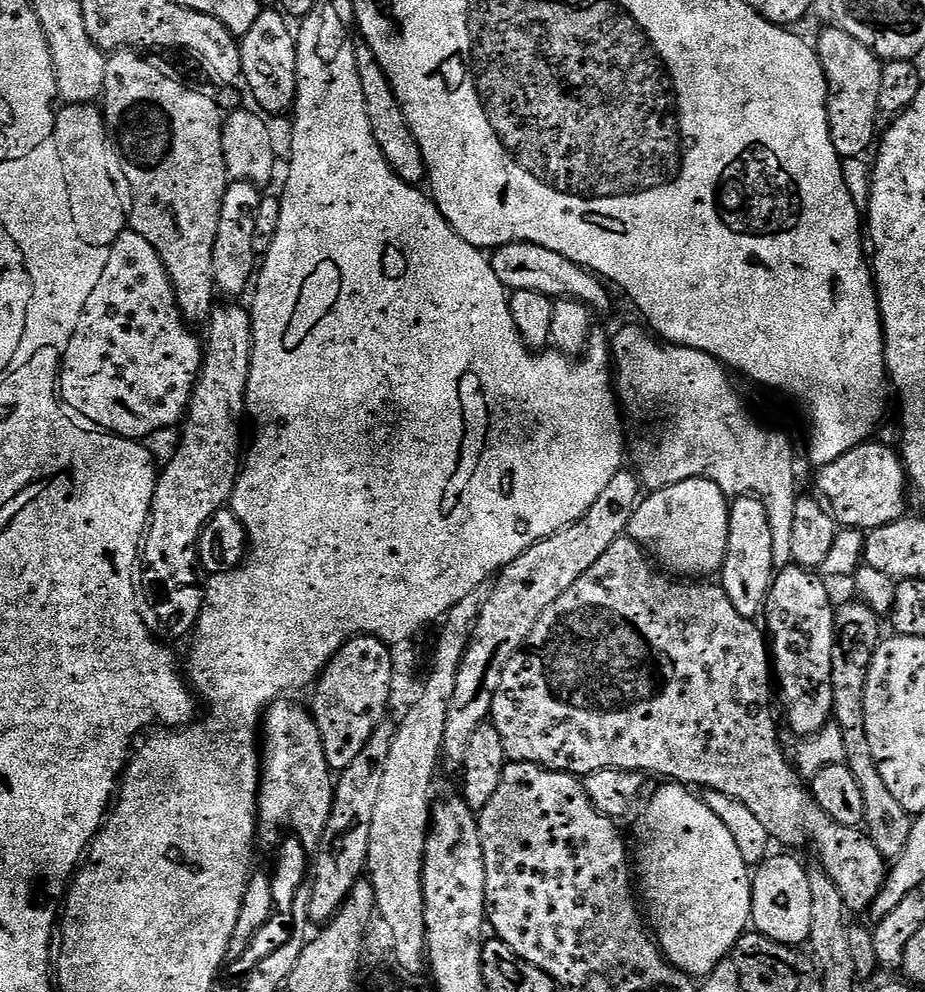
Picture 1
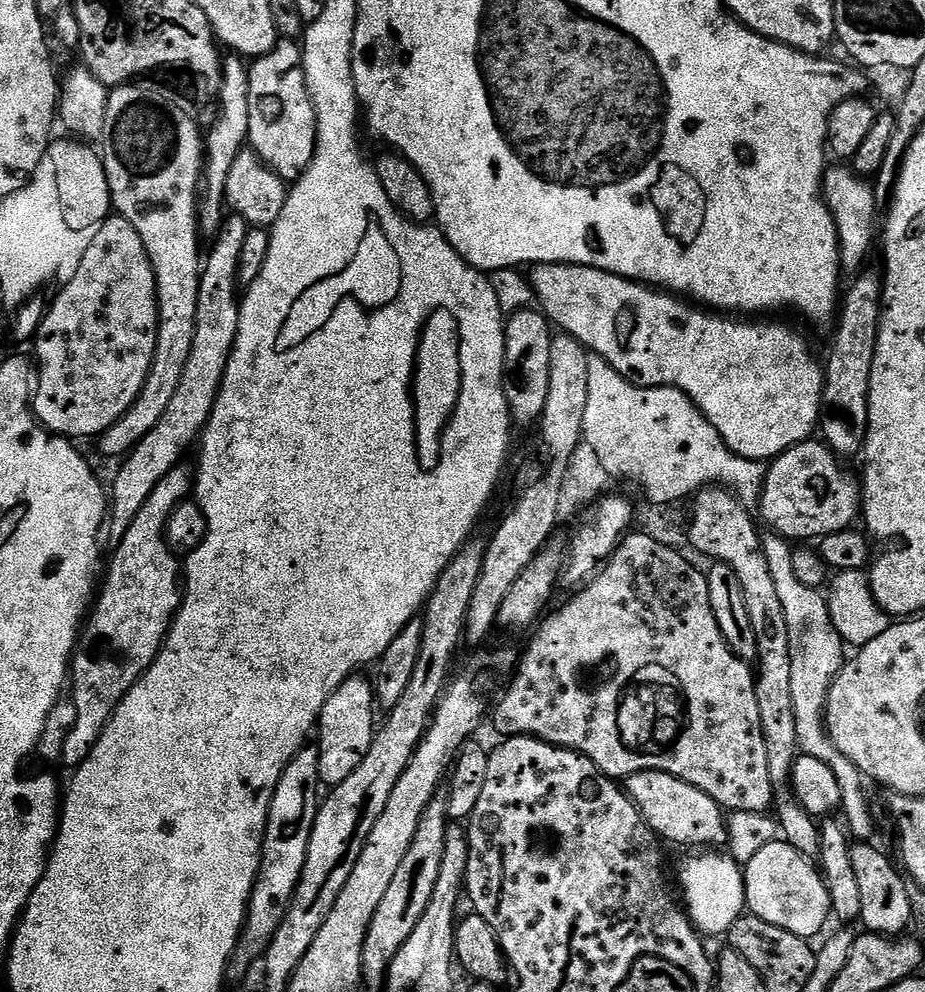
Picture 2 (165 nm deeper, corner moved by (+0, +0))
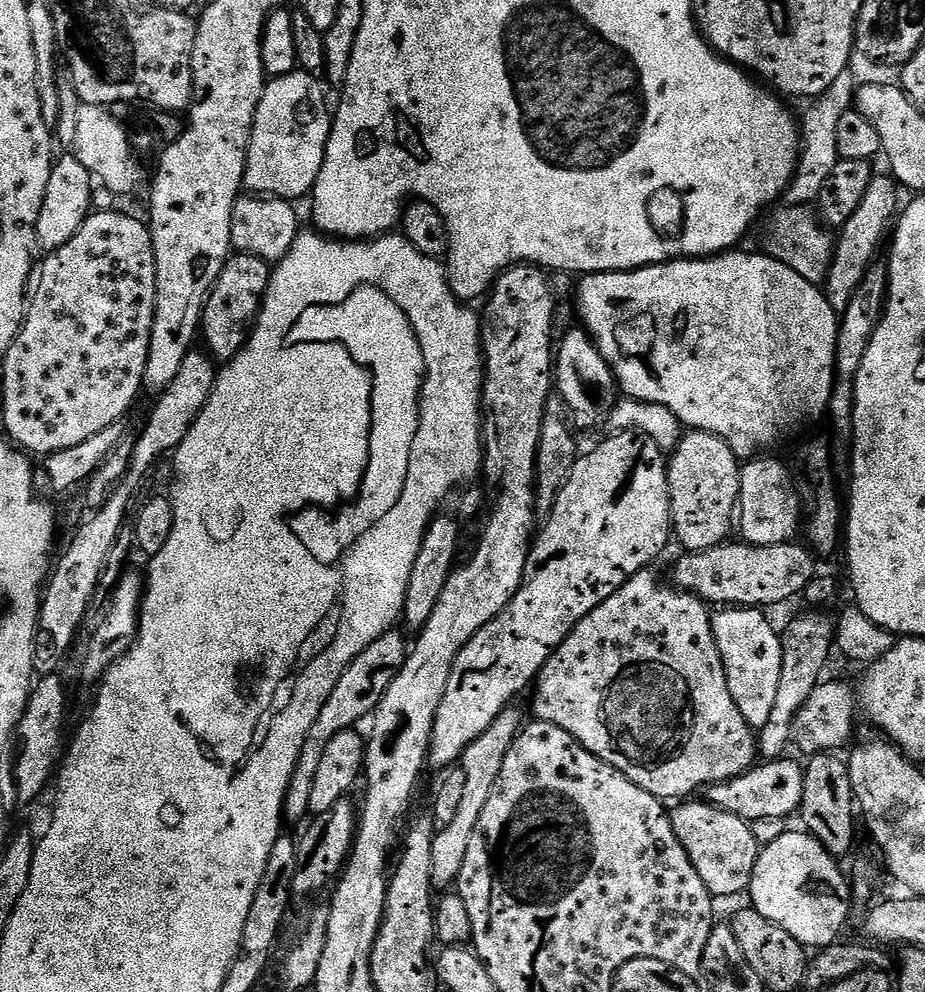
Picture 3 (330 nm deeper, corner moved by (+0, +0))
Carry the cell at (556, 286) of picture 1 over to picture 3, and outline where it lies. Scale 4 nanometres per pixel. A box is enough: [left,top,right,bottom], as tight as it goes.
[576,250,840,458]

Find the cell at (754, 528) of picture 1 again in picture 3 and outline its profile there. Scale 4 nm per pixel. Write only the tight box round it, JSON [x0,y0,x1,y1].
[712,606,783,730]

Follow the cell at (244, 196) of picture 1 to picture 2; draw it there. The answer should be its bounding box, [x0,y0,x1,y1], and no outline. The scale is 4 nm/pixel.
[110,215,249,541]

